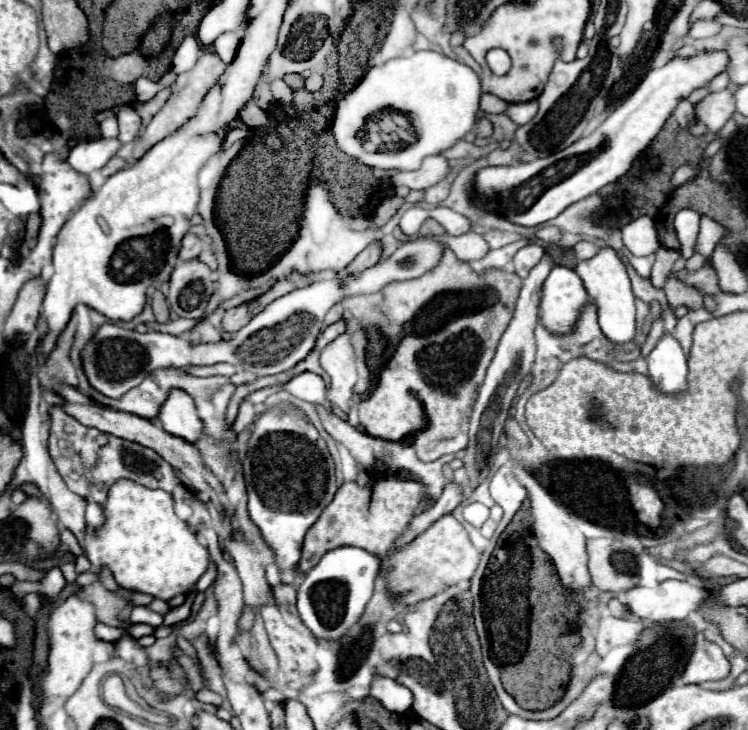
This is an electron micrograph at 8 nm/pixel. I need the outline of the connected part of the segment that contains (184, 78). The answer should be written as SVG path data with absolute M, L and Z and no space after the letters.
M206 51L200 53L196 65L194 65L190 71L178 75L176 87L172 89L172 95L168 97L168 101L164 103L164 107L154 115L154 119L150 121L150 125L146 127L146 131L140 135L140 139L138 139L138 143L136 143L134 155L136 155L136 157L142 157L146 149L150 149L150 147L156 145L158 141L170 137L170 133L176 133L178 129L182 129L182 125L184 125L190 117L194 117L194 113L198 113L198 109L200 109L200 105L202 105L206 93L214 87L214 81L218 81L218 77L220 77L224 71L226 71L226 63L218 57L218 53L206 53Z

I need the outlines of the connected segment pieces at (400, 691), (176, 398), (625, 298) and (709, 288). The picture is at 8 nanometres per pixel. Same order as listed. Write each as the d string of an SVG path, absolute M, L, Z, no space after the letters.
M374 677L370 695L376 697L392 713L406 713L412 705L410 689L396 683L394 679L386 679L386 677Z
M178 389L170 391L166 403L162 405L158 419L164 427L164 431L168 431L170 435L180 437L188 443L194 443L204 431L204 423L198 417L192 397Z
M602 247L598 255L578 263L576 273L584 281L590 301L598 307L598 323L606 339L610 339L616 345L632 343L636 337L636 305L634 305L634 293L630 287L630 277L618 253L610 247Z
M704 263L700 269L696 271L688 271L686 267L680 269L676 275L676 279L680 279L684 285L700 291L702 295L710 295L716 297L720 293L718 289L718 275L714 273L714 267L710 263Z

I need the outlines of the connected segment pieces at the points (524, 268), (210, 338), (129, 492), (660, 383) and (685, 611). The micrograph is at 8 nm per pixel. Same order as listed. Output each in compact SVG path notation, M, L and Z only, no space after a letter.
M528 243L526 247L522 247L522 249L514 255L514 261L512 261L514 273L524 279L524 277L528 275L528 271L542 259L542 255L544 255L544 249L542 249L540 245Z
M202 319L190 333L188 333L188 341L192 345L198 345L198 343L214 343L214 341L220 341L222 339L222 333L218 327L214 327L212 323L208 323L206 319Z
M120 479L108 491L104 515L106 515L106 523L98 531L86 535L86 541L88 541L86 557L90 559L94 573L100 573L102 567L108 567L120 587L148 593L148 595L154 595L156 599L168 601L174 595L192 591L194 583L208 569L208 551L204 545L196 541L196 535L188 529L188 525L176 517L170 493L162 489L148 489L130 479Z
M668 333L658 341L652 353L646 357L650 369L650 381L660 393L686 393L688 389L688 359L680 343Z
M662 581L658 587L634 587L624 593L622 603L628 613L640 621L670 621L686 619L698 611L708 591L690 581Z

